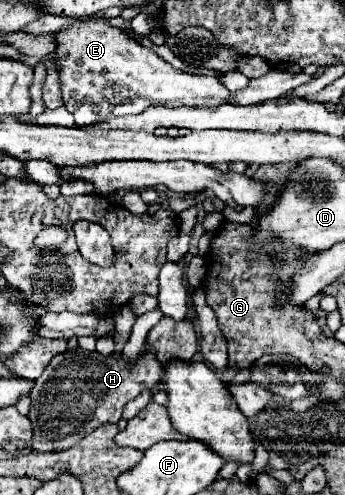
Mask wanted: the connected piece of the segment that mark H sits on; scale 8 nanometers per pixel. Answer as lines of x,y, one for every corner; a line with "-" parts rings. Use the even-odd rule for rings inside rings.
146,344
136,360
126,360
124,354
98,354
98,352
80,352
80,348
66,350
56,354
42,376
34,382
30,392
30,420
34,428
32,448
36,452
60,452
74,446
82,436
90,434
94,428
106,422
118,422
122,418
122,408
128,400
136,398
144,390
154,390
162,382
162,362
156,358
156,352

